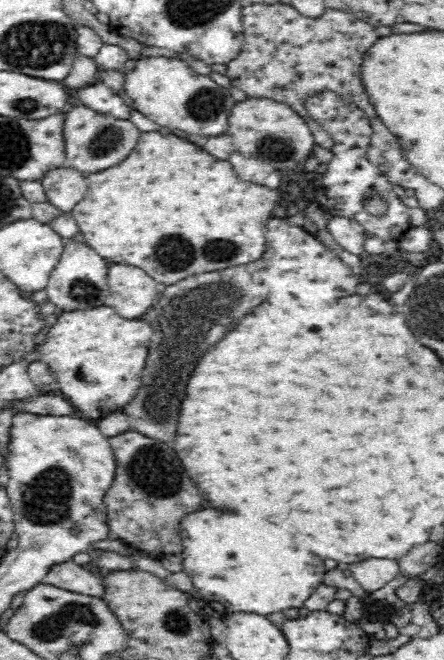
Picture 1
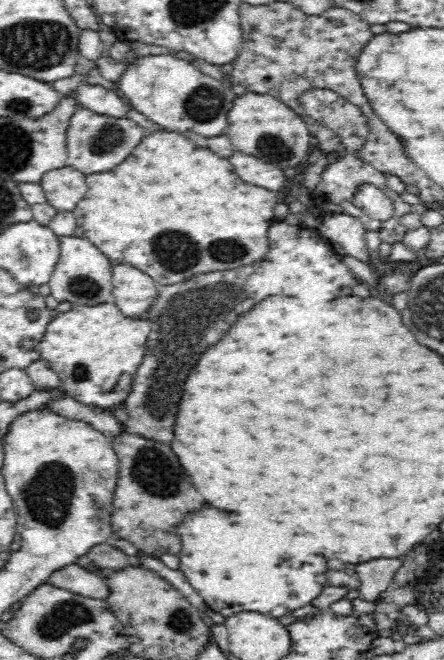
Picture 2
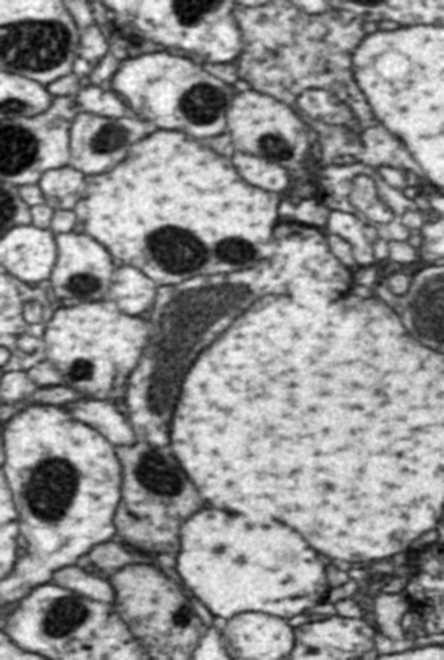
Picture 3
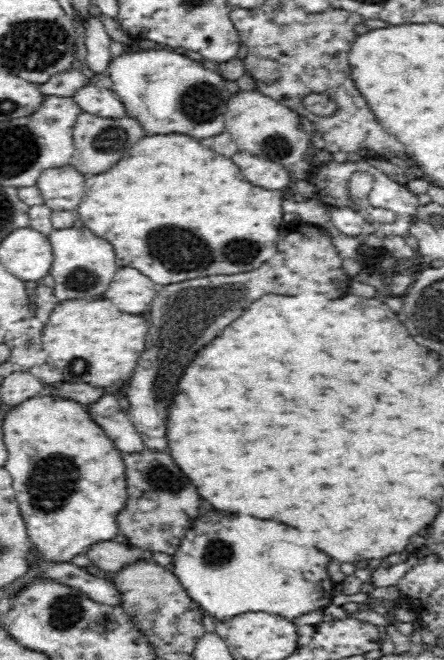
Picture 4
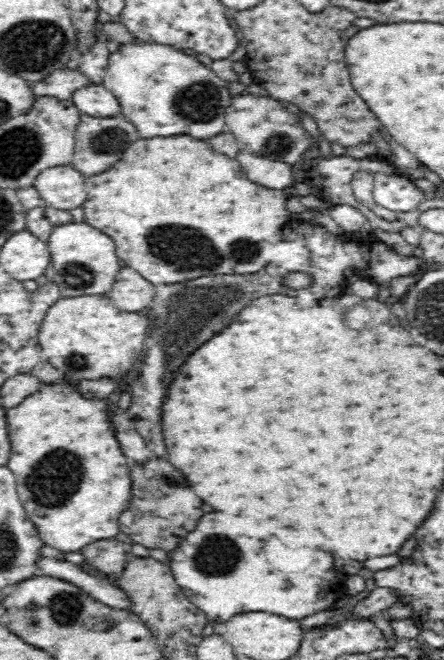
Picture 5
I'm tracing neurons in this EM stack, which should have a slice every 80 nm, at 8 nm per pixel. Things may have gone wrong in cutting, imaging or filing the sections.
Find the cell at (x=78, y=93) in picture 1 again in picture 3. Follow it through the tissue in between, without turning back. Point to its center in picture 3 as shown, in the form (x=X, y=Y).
(x=103, y=102)

